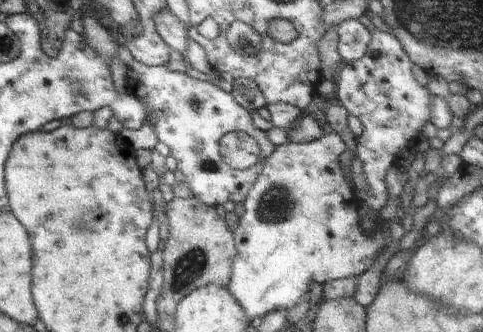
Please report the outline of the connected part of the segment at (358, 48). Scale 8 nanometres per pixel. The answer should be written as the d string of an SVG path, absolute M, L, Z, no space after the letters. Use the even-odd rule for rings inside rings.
M358 19L343 20L338 27L339 42L337 47L342 62L349 64L349 62L355 62L362 58L371 43L369 30Z

